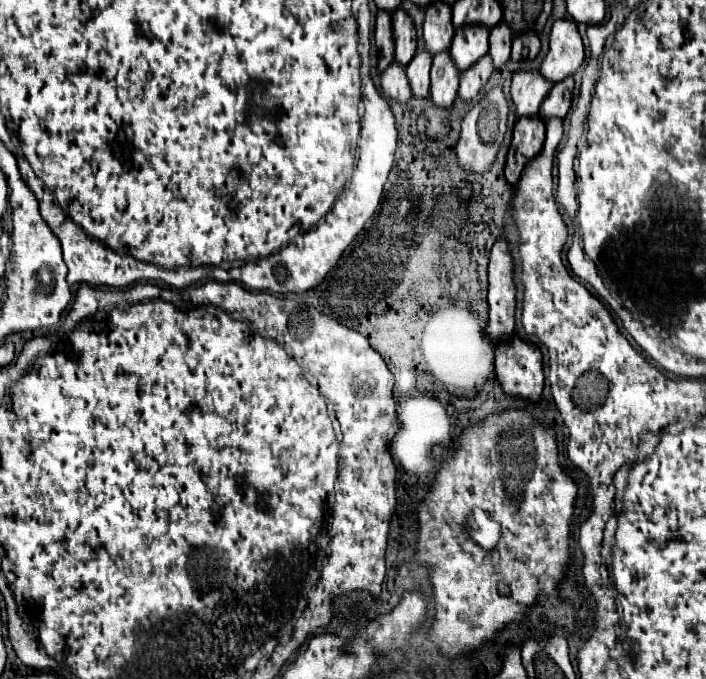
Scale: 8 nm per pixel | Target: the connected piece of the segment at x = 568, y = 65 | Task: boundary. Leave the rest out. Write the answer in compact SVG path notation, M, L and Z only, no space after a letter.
M567 19L555 21L549 37L549 53L541 65L541 75L551 83L561 83L577 73L583 61L585 49L577 25Z

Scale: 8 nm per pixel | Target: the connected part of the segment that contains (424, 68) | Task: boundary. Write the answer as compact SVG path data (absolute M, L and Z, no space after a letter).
M417 53L411 63L407 65L407 79L411 85L411 91L415 97L423 99L429 95L429 69L431 69L431 57L429 53Z

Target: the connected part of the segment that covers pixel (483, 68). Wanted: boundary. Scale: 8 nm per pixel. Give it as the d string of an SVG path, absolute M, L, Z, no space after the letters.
M485 55L481 61L477 61L477 65L473 65L473 69L469 69L469 73L461 75L459 97L463 101L477 99L479 91L483 89L483 85L491 77L491 73L493 73L493 65L489 65L489 55Z

